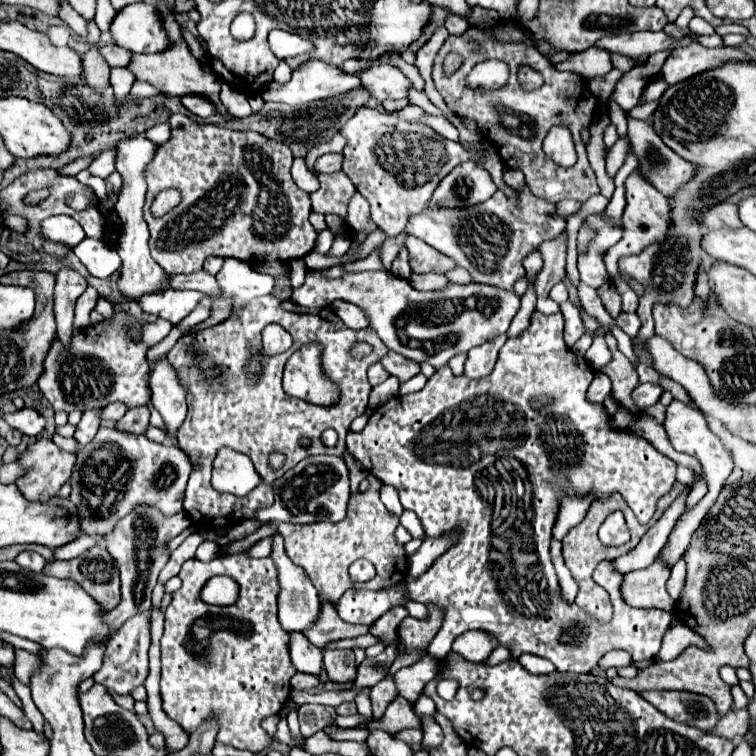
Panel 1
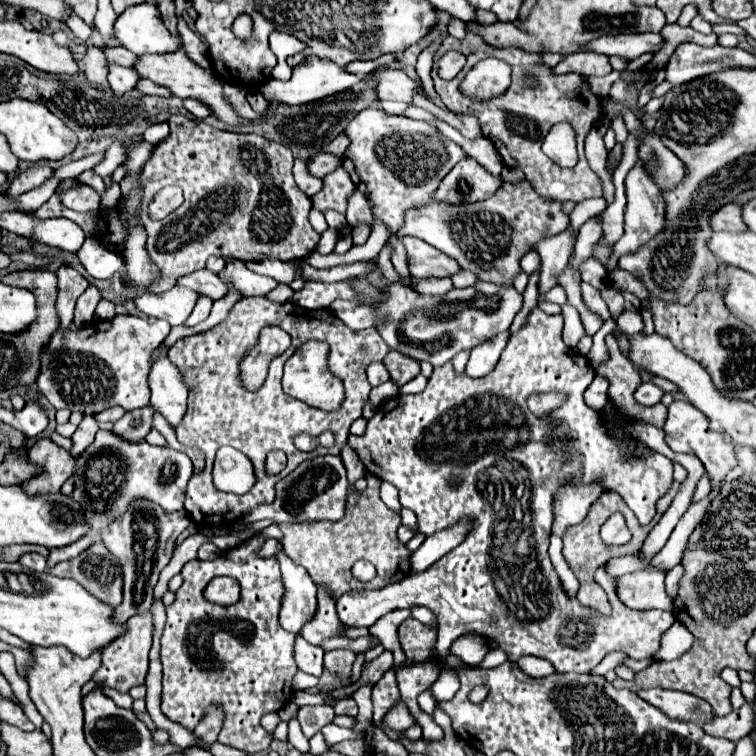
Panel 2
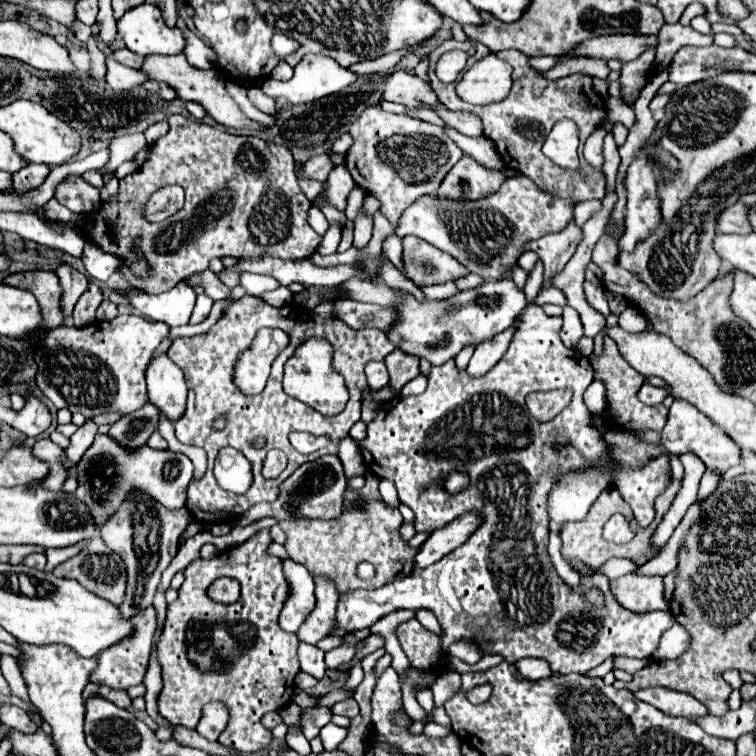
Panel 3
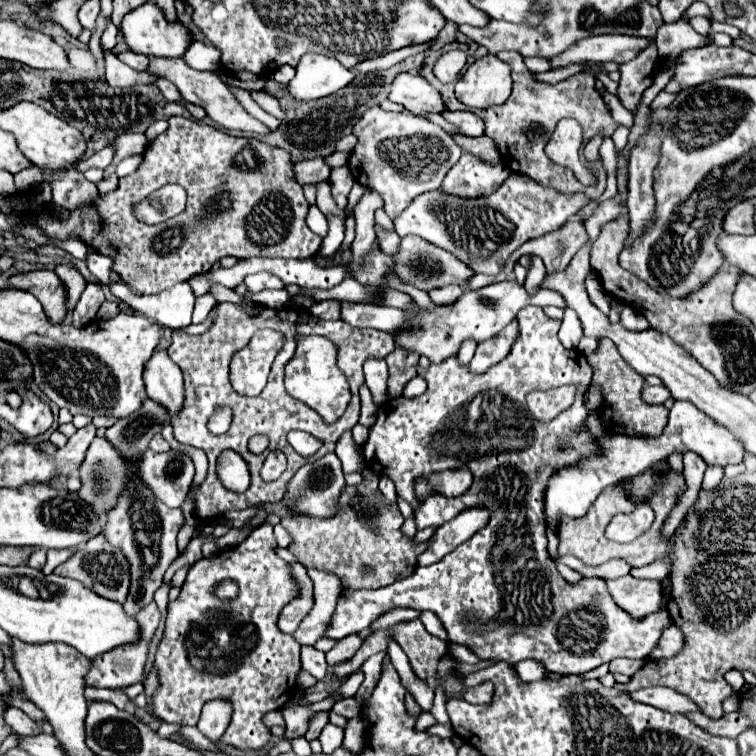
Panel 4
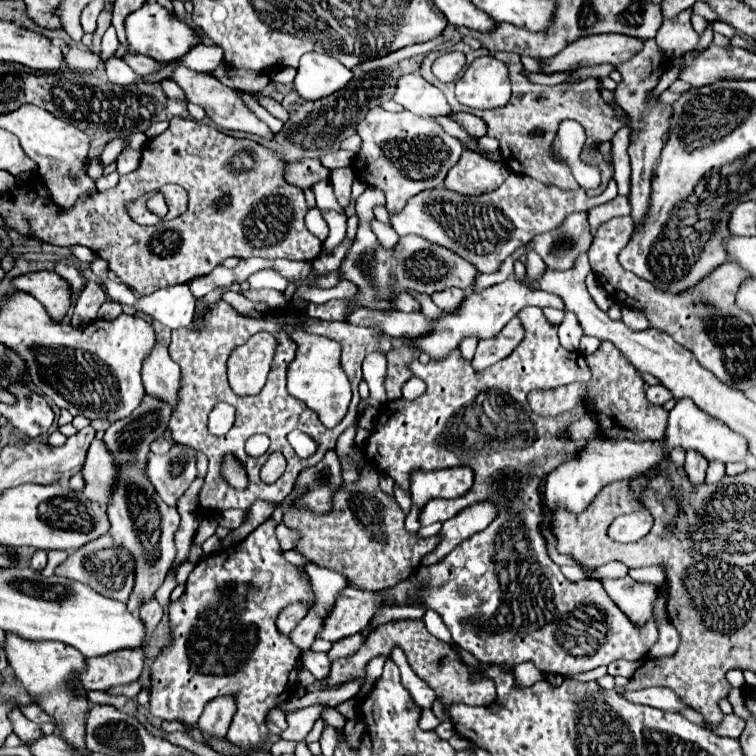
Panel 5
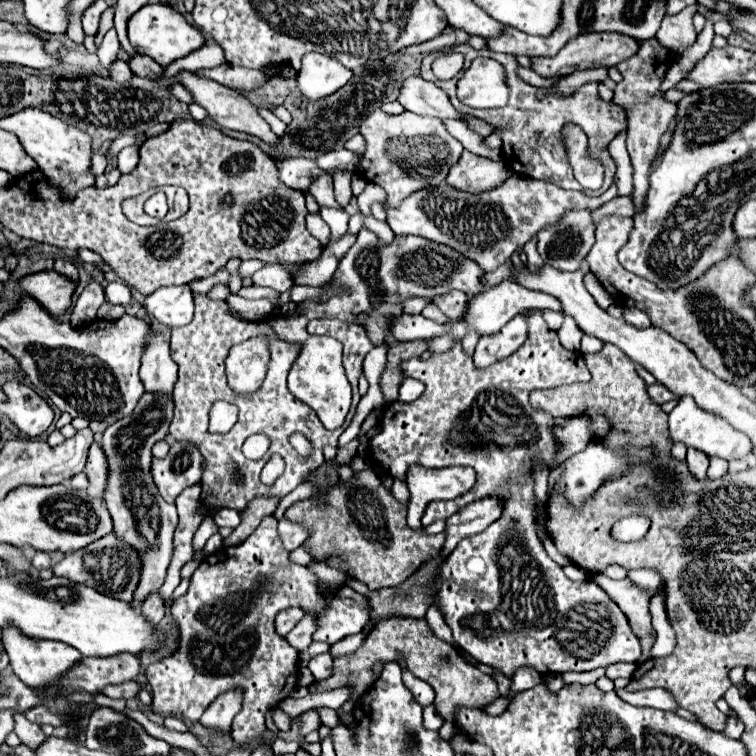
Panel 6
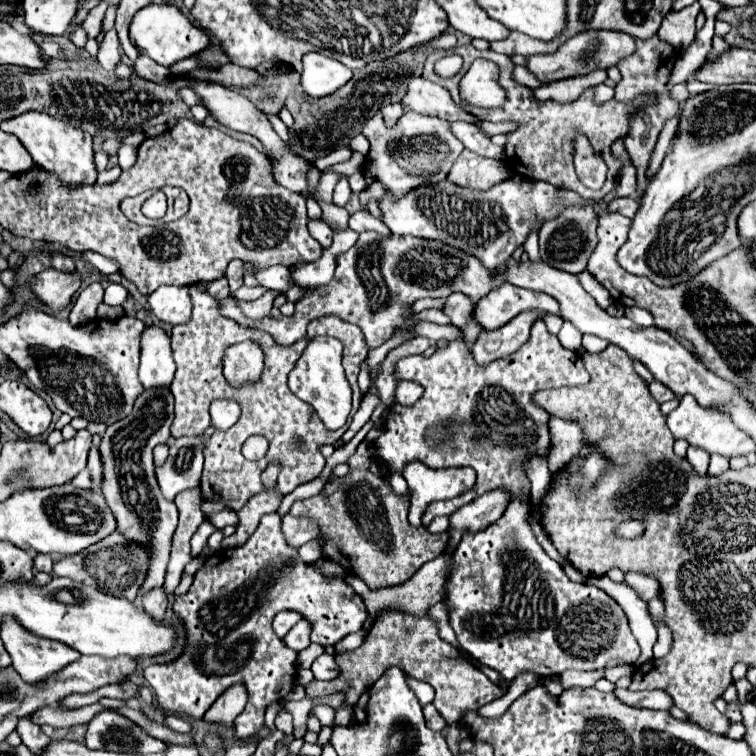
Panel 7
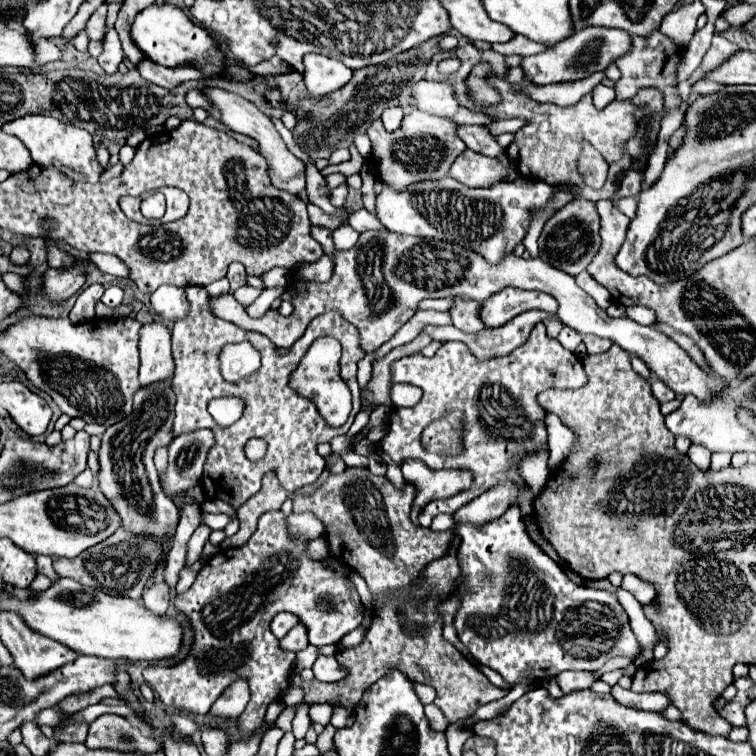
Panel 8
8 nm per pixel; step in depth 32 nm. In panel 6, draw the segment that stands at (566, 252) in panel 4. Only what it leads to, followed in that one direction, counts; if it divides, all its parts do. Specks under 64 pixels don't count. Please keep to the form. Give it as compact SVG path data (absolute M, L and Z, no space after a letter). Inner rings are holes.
M570 210L556 224L546 226L538 232L538 252L548 266L574 272L578 270L578 266L594 246L594 240L596 240L594 230L596 230L596 224L590 216L590 210Z

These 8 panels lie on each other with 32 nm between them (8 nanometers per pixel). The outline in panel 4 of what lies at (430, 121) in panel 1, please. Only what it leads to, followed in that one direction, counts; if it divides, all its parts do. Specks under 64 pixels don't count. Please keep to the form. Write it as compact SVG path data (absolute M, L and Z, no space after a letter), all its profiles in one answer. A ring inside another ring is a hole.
M454 136L454 140L466 150L476 154L478 158L482 158L484 162L490 164L500 164L500 152L496 148L496 142L488 136L480 136L480 138L468 138L468 136Z

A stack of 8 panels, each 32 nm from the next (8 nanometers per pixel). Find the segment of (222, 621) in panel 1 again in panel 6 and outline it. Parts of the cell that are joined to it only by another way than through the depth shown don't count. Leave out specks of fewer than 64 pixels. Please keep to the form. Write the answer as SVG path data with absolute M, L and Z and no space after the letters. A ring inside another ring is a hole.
M272 514L272 516L266 516L260 522L260 526L240 546L222 548L206 556L204 562L194 572L188 592L172 602L172 616L180 628L180 648L176 650L174 656L154 662L146 668L146 678L148 678L148 684L152 686L152 696L154 696L154 702L152 702L154 712L164 718L176 716L176 718L186 718L190 722L196 722L200 720L208 704L214 702L214 698L218 698L226 690L242 688L244 706L234 718L232 738L238 744L252 744L254 740L258 740L262 732L266 730L264 716L268 708L286 700L288 688L296 688L296 680L298 680L296 676L298 652L274 632L274 616L278 614L278 610L284 610L290 606L298 606L306 614L316 618L318 628L312 638L326 644L334 644L350 634L360 632L370 616L368 600L362 594L354 592L350 586L344 586L342 590L336 590L334 594L328 594L322 598L322 590L318 588L316 574L310 572L306 566L290 562L288 550L284 548L278 534L278 518Z

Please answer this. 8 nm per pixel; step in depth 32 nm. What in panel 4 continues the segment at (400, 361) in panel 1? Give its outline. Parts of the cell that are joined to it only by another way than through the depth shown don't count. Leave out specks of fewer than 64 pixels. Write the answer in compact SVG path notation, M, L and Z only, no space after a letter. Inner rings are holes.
M396 346L388 356L388 396L390 398L398 398L402 394L402 388L408 380L412 380L416 376L416 362L418 362L418 354L410 352L402 346Z

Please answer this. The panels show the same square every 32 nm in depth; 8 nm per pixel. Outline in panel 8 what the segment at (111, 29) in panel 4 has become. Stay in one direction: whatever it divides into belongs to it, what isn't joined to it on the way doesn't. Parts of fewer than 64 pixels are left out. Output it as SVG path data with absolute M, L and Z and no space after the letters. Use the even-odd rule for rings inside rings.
M108 32L104 38L104 52L98 58L98 64L108 72L114 74L118 70L118 64L124 60L124 52L120 46L120 38L116 32Z

